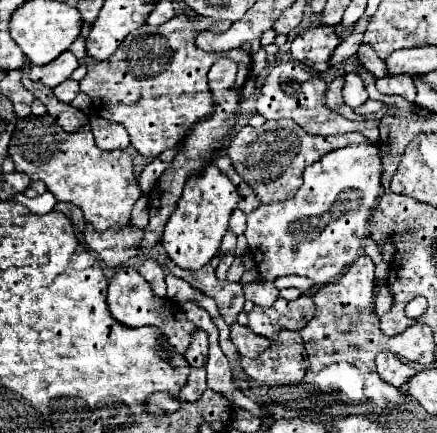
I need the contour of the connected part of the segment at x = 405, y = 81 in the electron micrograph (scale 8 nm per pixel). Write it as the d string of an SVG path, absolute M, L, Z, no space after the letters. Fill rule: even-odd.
M400 74L400 76L384 76L380 80L376 80L376 88L380 94L398 94L402 98L406 98L408 102L414 102L416 98L416 86L412 76L408 74Z

